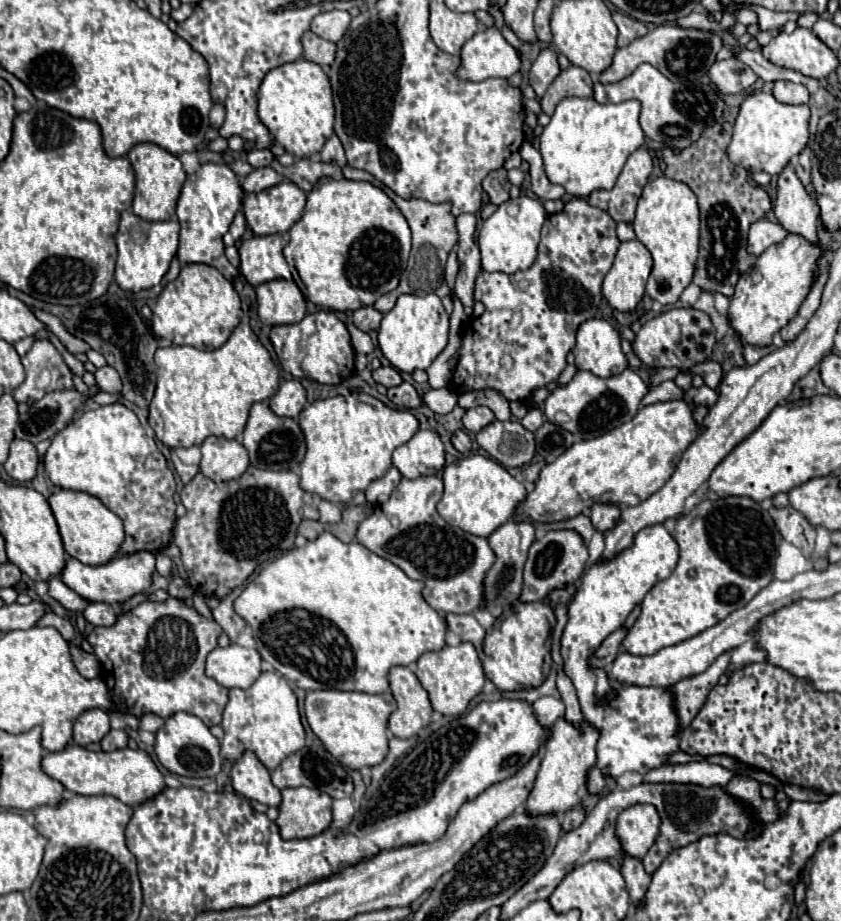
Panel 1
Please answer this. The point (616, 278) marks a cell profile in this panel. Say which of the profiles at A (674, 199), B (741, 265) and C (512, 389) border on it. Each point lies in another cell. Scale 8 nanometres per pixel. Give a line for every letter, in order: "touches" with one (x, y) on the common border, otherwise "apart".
A: touches (652, 260)
B: apart
C: touches (609, 270)

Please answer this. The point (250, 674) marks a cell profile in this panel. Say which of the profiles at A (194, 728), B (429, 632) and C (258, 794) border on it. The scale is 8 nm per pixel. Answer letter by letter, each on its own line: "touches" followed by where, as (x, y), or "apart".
A: apart
B: touches (259, 654)
C: apart

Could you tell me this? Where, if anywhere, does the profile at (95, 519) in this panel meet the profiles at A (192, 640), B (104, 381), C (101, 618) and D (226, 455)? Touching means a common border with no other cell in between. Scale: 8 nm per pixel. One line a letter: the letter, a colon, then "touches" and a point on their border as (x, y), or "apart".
A: apart
B: apart
C: apart
D: apart

